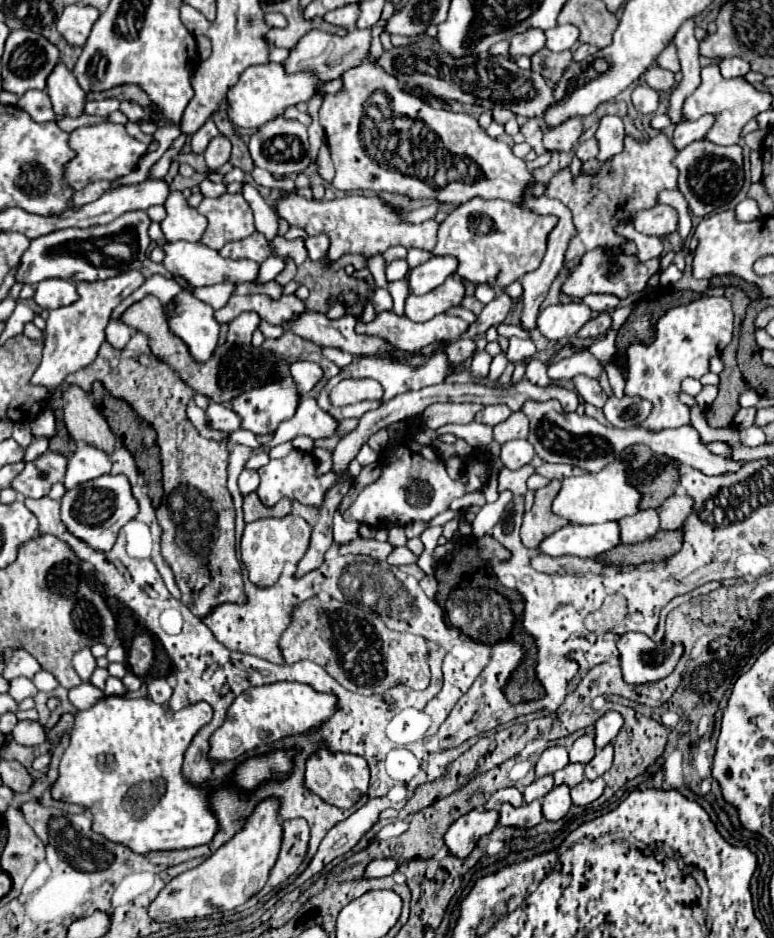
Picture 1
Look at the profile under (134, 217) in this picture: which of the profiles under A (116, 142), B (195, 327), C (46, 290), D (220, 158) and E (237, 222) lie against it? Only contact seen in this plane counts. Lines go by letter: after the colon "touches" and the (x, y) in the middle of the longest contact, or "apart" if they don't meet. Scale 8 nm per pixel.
A: apart
B: apart
C: touches (56, 277)
D: apart
E: apart

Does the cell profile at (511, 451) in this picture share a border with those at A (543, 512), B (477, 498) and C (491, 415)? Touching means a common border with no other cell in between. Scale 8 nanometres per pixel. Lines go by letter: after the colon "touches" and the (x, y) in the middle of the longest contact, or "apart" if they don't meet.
A: apart
B: apart
C: apart

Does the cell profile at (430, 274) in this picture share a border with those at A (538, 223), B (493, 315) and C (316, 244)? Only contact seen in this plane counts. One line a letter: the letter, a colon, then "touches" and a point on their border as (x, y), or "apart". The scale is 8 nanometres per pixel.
A: touches (451, 256)
B: apart
C: apart

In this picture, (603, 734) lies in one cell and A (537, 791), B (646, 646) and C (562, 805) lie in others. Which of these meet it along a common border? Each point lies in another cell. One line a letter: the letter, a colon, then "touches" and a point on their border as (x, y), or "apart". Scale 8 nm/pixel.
A: apart
B: apart
C: apart

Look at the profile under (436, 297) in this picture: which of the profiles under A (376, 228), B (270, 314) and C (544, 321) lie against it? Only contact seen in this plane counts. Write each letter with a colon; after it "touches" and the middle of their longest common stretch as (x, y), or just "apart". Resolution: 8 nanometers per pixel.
A: apart
B: apart
C: apart

